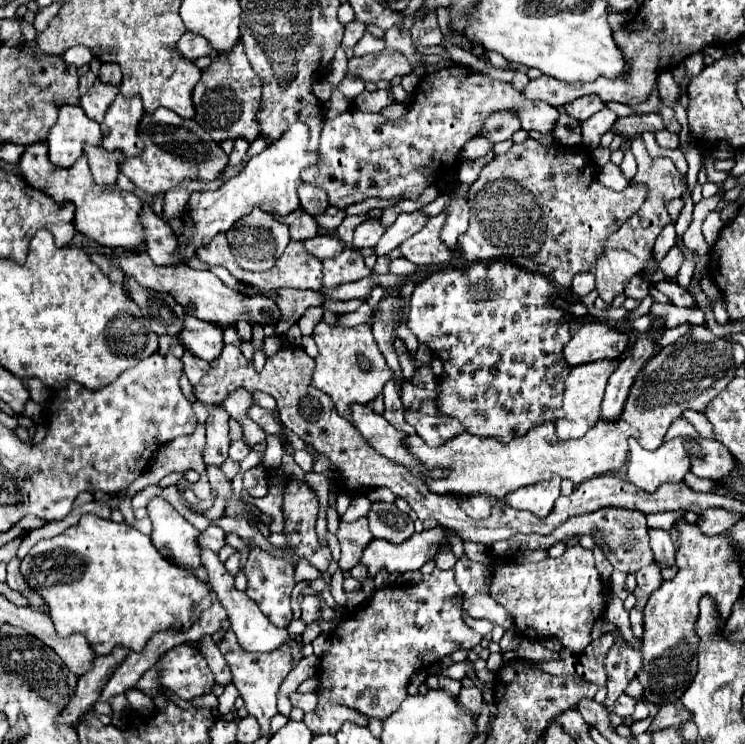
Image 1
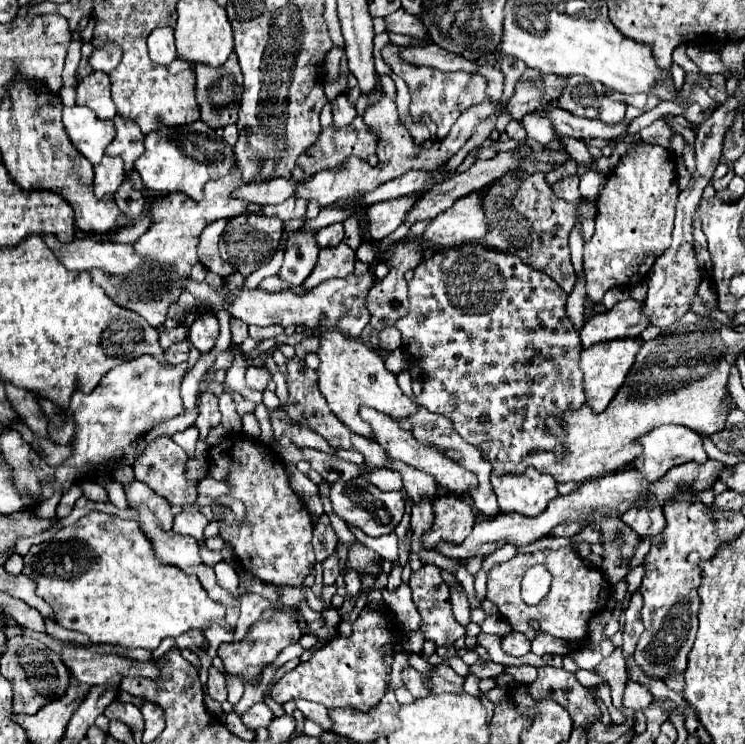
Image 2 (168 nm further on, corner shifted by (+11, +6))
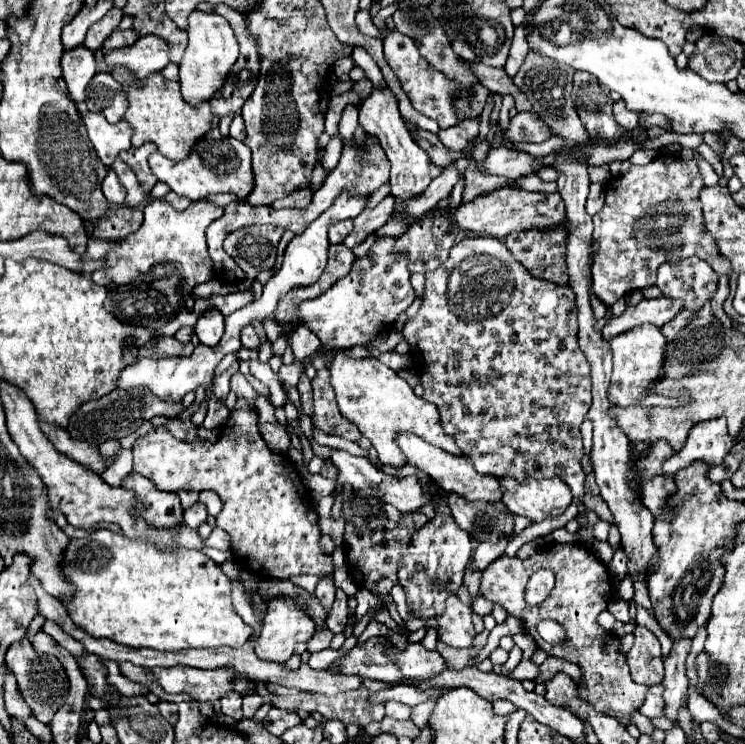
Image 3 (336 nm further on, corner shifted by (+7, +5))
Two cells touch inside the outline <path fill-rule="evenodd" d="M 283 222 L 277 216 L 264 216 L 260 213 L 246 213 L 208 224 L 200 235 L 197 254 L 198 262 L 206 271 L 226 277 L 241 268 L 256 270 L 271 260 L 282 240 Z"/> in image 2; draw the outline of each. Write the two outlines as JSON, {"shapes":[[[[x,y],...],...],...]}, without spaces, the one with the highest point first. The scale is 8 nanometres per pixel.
{"shapes":[[[[261,212],[233,216],[228,219],[218,243],[221,259],[232,265],[233,271],[241,270],[241,268],[256,270],[263,264],[267,264],[278,250],[277,246],[282,240],[283,224],[277,216],[264,216]]],[[[222,219],[208,224],[203,229],[196,248],[199,258],[198,262],[205,266],[206,271],[214,272],[222,277],[226,277],[233,272],[232,265],[225,263],[218,251],[218,243],[227,222],[228,219]]]]}

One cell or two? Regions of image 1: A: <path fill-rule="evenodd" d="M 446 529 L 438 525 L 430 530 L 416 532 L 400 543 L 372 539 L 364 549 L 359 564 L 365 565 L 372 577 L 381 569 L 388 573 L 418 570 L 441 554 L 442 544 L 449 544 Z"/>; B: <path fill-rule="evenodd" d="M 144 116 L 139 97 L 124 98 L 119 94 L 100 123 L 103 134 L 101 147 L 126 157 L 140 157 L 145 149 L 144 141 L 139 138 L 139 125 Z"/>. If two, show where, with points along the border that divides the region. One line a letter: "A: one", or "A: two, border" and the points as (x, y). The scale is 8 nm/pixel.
A: one
B: one

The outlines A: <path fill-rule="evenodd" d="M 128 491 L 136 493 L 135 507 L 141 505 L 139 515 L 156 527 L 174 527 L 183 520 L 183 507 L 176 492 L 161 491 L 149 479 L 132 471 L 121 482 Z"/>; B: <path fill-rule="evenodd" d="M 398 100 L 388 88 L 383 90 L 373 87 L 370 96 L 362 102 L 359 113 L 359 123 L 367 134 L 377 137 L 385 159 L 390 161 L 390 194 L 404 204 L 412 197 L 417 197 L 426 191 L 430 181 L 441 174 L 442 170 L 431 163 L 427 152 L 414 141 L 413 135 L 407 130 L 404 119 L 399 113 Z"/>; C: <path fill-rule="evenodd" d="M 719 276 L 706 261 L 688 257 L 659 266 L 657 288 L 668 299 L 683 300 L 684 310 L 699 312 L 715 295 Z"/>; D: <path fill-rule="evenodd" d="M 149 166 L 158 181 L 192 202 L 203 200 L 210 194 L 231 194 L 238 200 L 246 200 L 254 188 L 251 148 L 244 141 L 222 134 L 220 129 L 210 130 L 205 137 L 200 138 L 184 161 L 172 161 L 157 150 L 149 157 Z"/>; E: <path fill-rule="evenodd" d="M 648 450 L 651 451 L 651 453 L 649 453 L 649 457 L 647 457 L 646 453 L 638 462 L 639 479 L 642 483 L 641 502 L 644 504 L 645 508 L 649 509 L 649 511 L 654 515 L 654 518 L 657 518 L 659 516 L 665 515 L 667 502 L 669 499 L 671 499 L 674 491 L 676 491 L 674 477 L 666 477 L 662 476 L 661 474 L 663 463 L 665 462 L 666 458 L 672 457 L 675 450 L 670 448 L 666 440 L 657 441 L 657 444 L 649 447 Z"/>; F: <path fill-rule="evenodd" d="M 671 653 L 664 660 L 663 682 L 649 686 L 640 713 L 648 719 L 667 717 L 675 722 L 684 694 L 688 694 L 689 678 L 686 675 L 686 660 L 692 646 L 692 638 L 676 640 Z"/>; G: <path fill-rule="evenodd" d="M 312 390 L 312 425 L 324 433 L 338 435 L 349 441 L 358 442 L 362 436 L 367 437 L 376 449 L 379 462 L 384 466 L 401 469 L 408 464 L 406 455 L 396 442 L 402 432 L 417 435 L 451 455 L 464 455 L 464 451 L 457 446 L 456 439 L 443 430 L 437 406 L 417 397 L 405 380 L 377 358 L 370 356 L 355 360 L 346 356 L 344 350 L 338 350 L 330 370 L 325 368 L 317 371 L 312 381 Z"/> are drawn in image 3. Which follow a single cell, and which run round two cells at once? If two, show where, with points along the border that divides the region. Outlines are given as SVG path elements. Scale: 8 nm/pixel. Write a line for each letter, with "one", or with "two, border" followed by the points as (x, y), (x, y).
A: one
B: one
C: one
D: one
E: one
F: two, border (662, 683), (664, 687), (664, 715)
G: two, border (330, 370), (329, 383), (335, 394), (337, 407), (358, 428), (362, 435)

